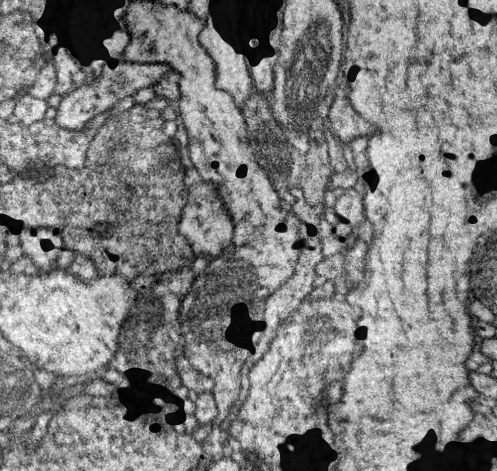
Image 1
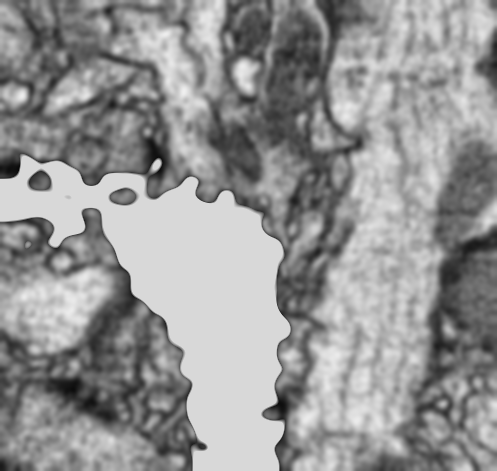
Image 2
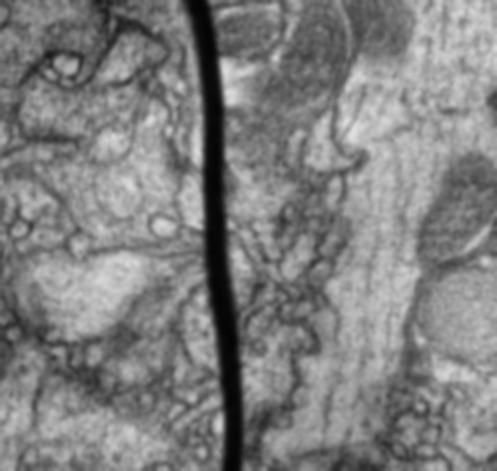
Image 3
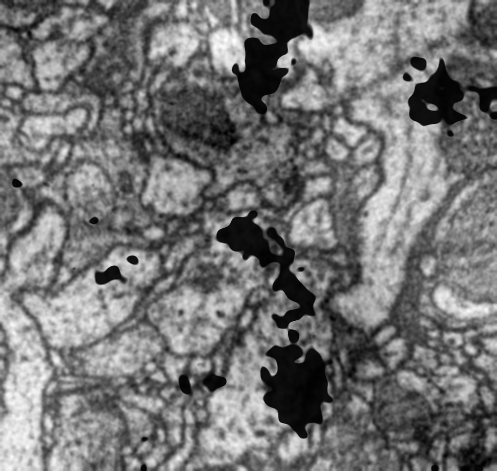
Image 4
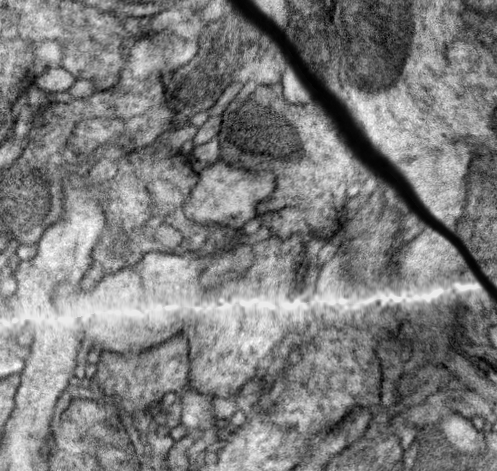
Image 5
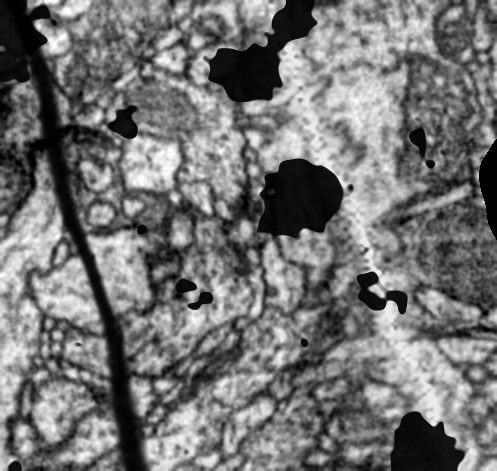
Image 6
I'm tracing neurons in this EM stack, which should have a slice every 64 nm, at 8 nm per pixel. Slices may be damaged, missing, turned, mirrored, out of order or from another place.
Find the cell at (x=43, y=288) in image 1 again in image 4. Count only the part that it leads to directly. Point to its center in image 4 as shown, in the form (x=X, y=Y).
(x=101, y=299)

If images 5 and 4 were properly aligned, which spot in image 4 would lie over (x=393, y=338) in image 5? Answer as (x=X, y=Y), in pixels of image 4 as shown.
(x=344, y=292)

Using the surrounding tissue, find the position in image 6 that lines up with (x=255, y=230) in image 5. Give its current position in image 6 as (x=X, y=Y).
(x=179, y=202)

